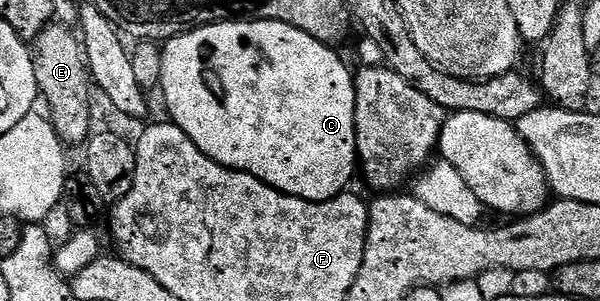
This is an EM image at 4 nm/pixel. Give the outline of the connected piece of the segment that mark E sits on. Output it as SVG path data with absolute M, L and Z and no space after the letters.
M54 21L41 30L35 40L33 64L40 98L49 102L47 115L57 135L66 145L81 145L88 140L91 129L91 105L88 104L91 88L89 59L78 32L68 31L65 27L68 26Z

